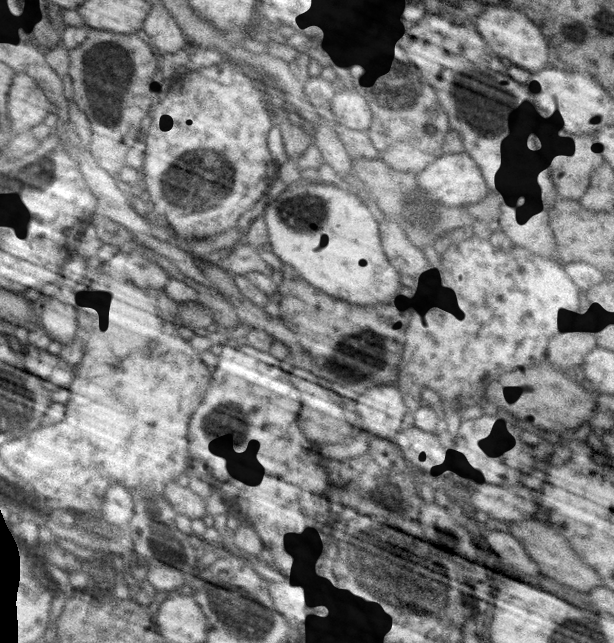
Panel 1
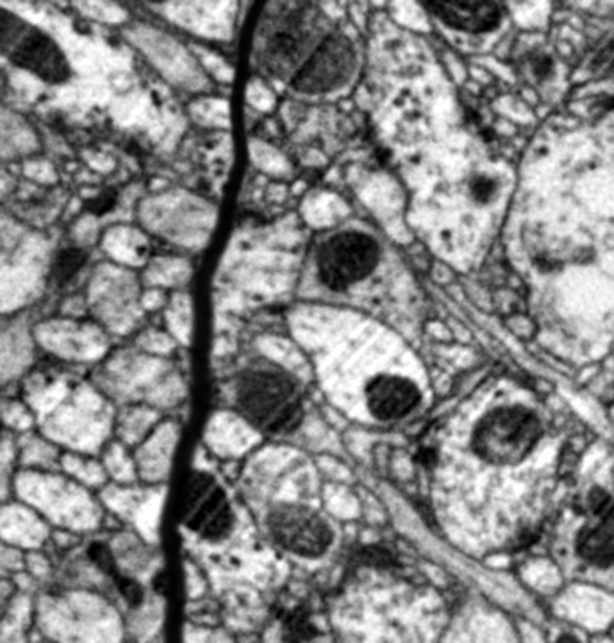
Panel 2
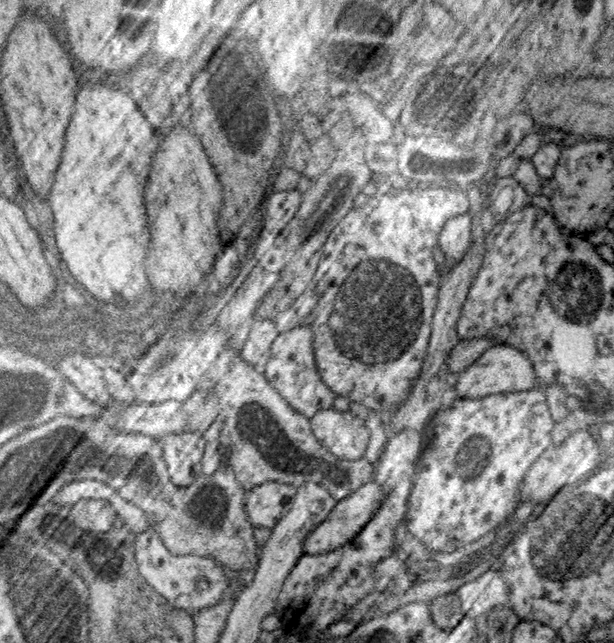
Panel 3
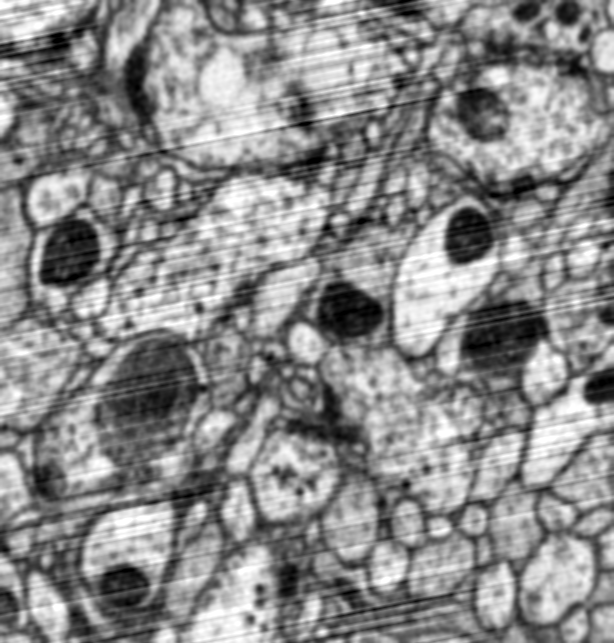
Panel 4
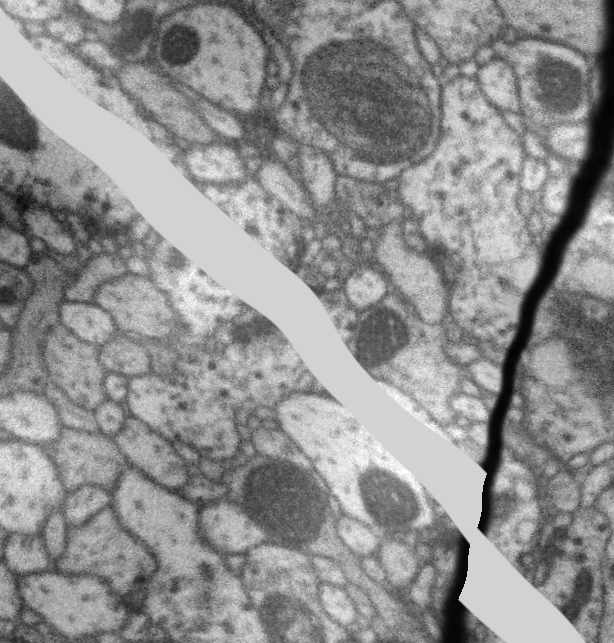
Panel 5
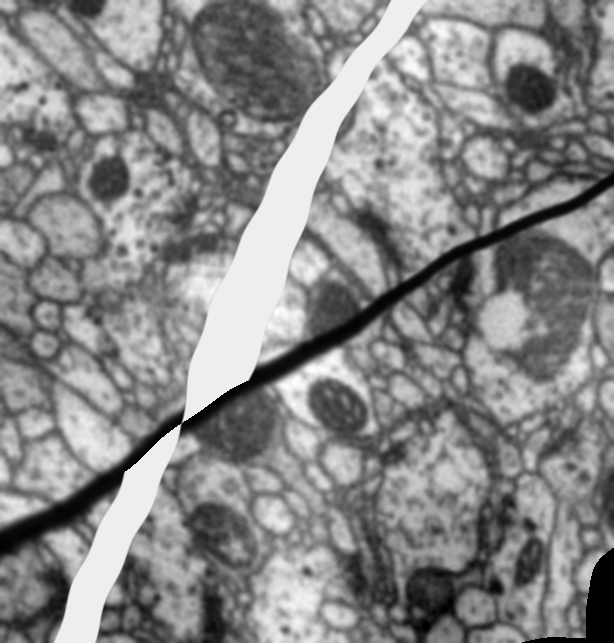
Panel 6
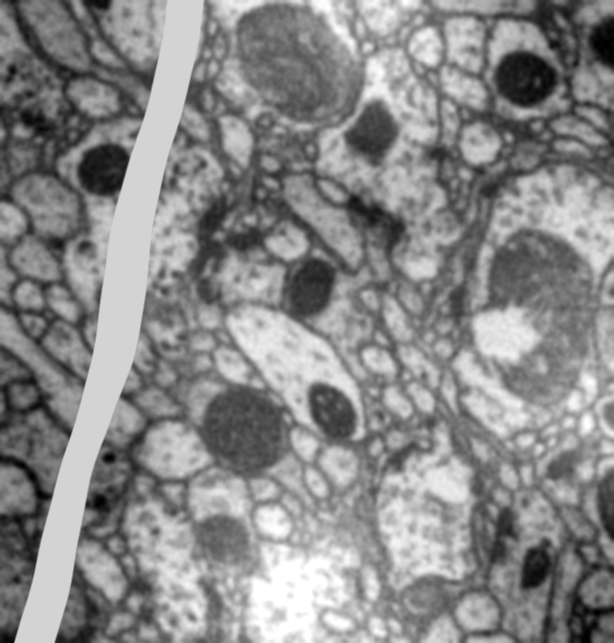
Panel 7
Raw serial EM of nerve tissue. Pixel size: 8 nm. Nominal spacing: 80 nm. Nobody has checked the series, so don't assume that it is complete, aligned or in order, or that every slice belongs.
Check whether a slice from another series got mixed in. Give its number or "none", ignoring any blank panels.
3

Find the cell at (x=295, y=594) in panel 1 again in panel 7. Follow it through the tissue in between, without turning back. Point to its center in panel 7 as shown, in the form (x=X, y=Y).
(x=426, y=44)

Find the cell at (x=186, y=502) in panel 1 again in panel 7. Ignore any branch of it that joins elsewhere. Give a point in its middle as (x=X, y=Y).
(x=480, y=145)

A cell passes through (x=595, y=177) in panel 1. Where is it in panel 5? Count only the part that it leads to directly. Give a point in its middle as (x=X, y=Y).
(x=83, y=504)

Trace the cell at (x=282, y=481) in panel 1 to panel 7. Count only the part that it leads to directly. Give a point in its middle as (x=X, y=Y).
(x=383, y=151)

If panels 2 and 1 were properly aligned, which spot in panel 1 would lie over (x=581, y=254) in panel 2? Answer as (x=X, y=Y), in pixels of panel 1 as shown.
(x=129, y=363)

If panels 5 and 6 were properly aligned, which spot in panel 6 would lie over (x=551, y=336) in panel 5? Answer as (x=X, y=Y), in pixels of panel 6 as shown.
(x=505, y=293)

